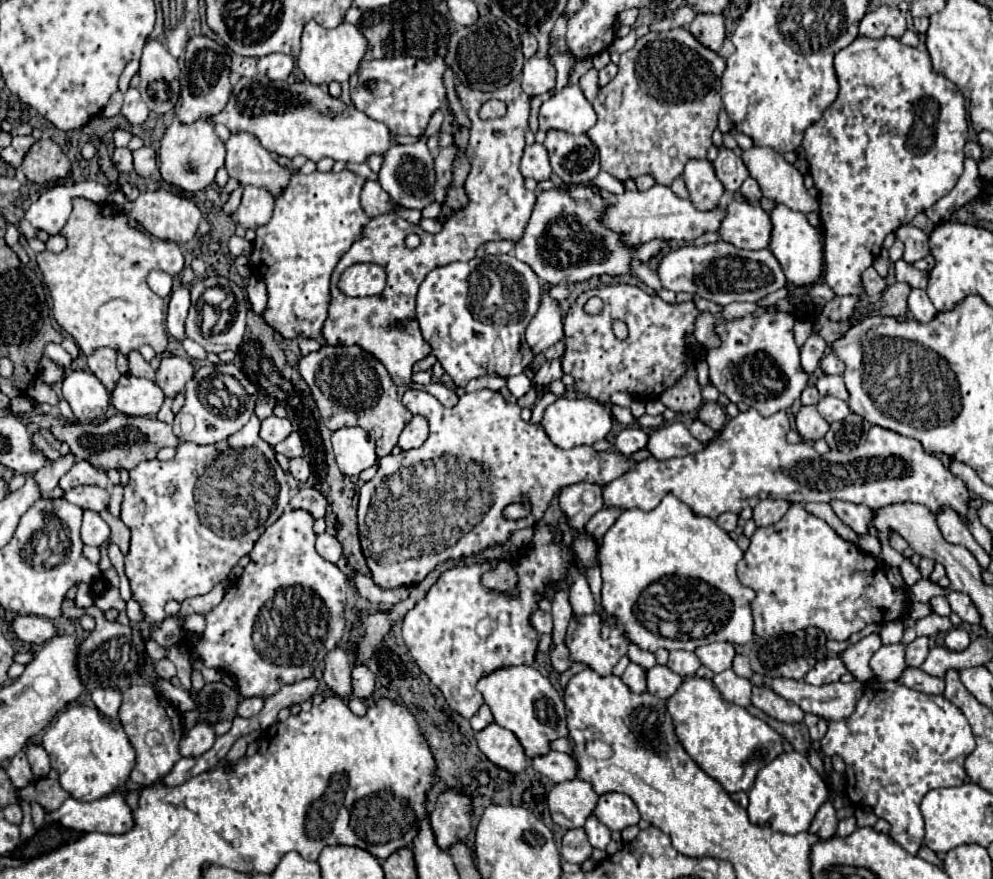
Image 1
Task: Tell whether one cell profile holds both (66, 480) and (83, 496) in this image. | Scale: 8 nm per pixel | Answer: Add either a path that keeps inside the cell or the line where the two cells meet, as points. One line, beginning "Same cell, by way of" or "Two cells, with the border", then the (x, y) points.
Two cells, with the border (65, 492), (80, 486), (96, 485), (97, 487), (110, 487)

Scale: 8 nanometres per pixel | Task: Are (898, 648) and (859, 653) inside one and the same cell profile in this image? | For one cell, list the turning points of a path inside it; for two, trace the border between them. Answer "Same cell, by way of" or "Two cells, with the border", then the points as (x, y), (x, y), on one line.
Two cells, with the border (873, 677), (871, 668), (868, 666), (868, 664), (871, 660), (871, 657), (884, 644)

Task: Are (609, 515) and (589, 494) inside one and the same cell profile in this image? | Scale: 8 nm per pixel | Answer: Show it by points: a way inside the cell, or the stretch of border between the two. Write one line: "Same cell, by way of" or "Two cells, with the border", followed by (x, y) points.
Two cells, with the border (584, 530), (585, 525), (587, 525), (587, 523), (591, 520), (591, 517), (593, 517), (593, 515), (595, 515), (597, 511), (600, 511), (603, 508)

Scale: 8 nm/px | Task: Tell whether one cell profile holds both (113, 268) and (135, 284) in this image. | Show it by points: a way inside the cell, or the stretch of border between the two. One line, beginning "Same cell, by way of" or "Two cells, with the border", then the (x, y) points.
Same cell, by way of (117, 286)

